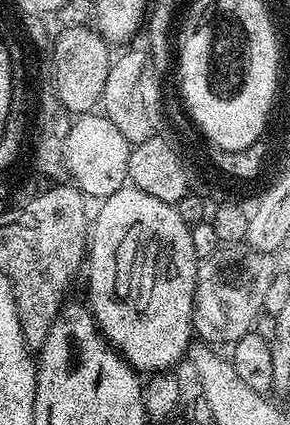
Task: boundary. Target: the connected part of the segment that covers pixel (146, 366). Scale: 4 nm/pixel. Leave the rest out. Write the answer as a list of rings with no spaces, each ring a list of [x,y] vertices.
[[[127,186],[116,190],[116,194],[105,197],[101,201],[98,213],[93,213],[92,223],[88,228],[88,268],[90,264],[90,300],[88,307],[94,313],[94,322],[98,326],[102,337],[118,351],[118,355],[130,364],[134,371],[139,374],[165,373],[173,369],[173,364],[178,359],[187,355],[188,349],[192,344],[192,329],[194,326],[194,291],[198,281],[198,255],[196,250],[192,250],[191,225],[180,218],[177,207],[168,202],[160,202],[160,198],[152,198],[152,194],[144,194],[144,190]]]

